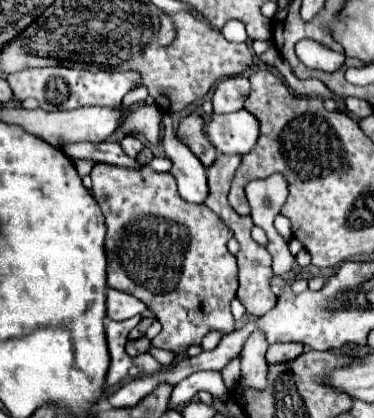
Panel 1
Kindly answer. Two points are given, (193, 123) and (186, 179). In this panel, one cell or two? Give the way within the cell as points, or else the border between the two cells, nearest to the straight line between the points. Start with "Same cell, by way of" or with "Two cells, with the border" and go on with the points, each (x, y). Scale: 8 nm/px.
Two cells, with the border (175, 131), (176, 136), (186, 143), (186, 146), (190, 148), (206, 168)

